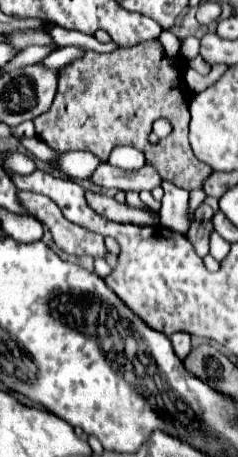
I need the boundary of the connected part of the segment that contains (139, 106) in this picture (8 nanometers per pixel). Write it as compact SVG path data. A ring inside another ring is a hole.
M143 41L135 47L127 49L115 49L113 53L95 53L85 51L83 59L77 59L75 63L61 69L59 75L59 91L55 95L55 101L51 109L39 119L33 119L37 137L43 139L53 151L67 153L67 151L89 151L93 153L101 163L109 159L109 153L117 145L133 145L135 149L147 153L147 163L155 163L159 175L187 191L201 189L203 179L211 173L211 167L207 167L203 161L199 161L191 149L189 143L189 93L183 81L179 81L179 57L171 59L163 51L163 45L159 41ZM159 117L167 117L173 125L173 133L167 139L161 139L159 145L149 143L149 133L153 121Z

